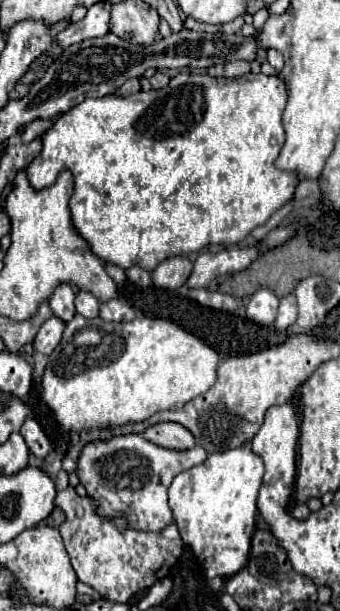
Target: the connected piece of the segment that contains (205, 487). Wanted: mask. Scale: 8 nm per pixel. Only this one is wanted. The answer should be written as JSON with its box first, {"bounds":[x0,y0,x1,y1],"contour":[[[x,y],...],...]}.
{"bounds":[169,442,263,580],"contour":[[[247,442],[243,448],[209,454],[203,464],[181,472],[169,486],[169,506],[179,534],[201,562],[207,580],[233,576],[247,564],[261,480],[263,460]]]}

